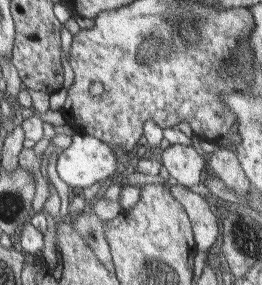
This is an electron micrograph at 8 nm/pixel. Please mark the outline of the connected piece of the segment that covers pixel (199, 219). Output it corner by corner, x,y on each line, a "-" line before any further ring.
170,184
163,186
167,186
186,210
197,250
207,252
214,250
218,243
216,239
220,230
218,229
218,220
214,216
214,212
210,210
205,198
183,186
171,186

